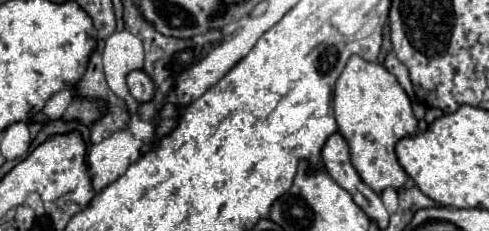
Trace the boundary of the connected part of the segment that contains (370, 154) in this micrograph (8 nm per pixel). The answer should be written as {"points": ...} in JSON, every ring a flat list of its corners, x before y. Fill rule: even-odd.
{"points":[[353,55,337,79,333,107,339,133,349,143,351,163,359,177,377,193,387,187,401,189,407,181,407,173,397,163,395,143,417,133,417,119,413,115,411,101,397,77,381,63,371,63,359,55]]}

